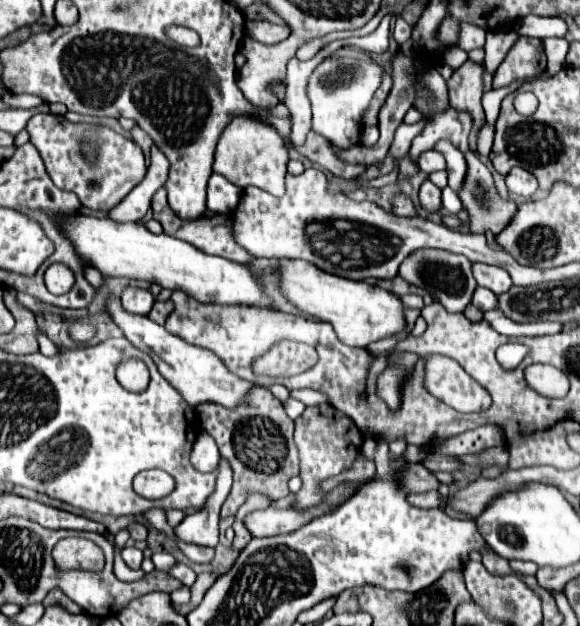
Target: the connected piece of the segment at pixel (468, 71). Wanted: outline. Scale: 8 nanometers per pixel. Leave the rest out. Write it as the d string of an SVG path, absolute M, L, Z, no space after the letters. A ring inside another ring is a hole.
M465 61L453 77L447 81L449 87L449 101L451 107L457 111L467 111L473 119L473 127L469 133L469 147L475 151L477 147L477 131L485 121L485 113L481 107L483 97L483 65Z

